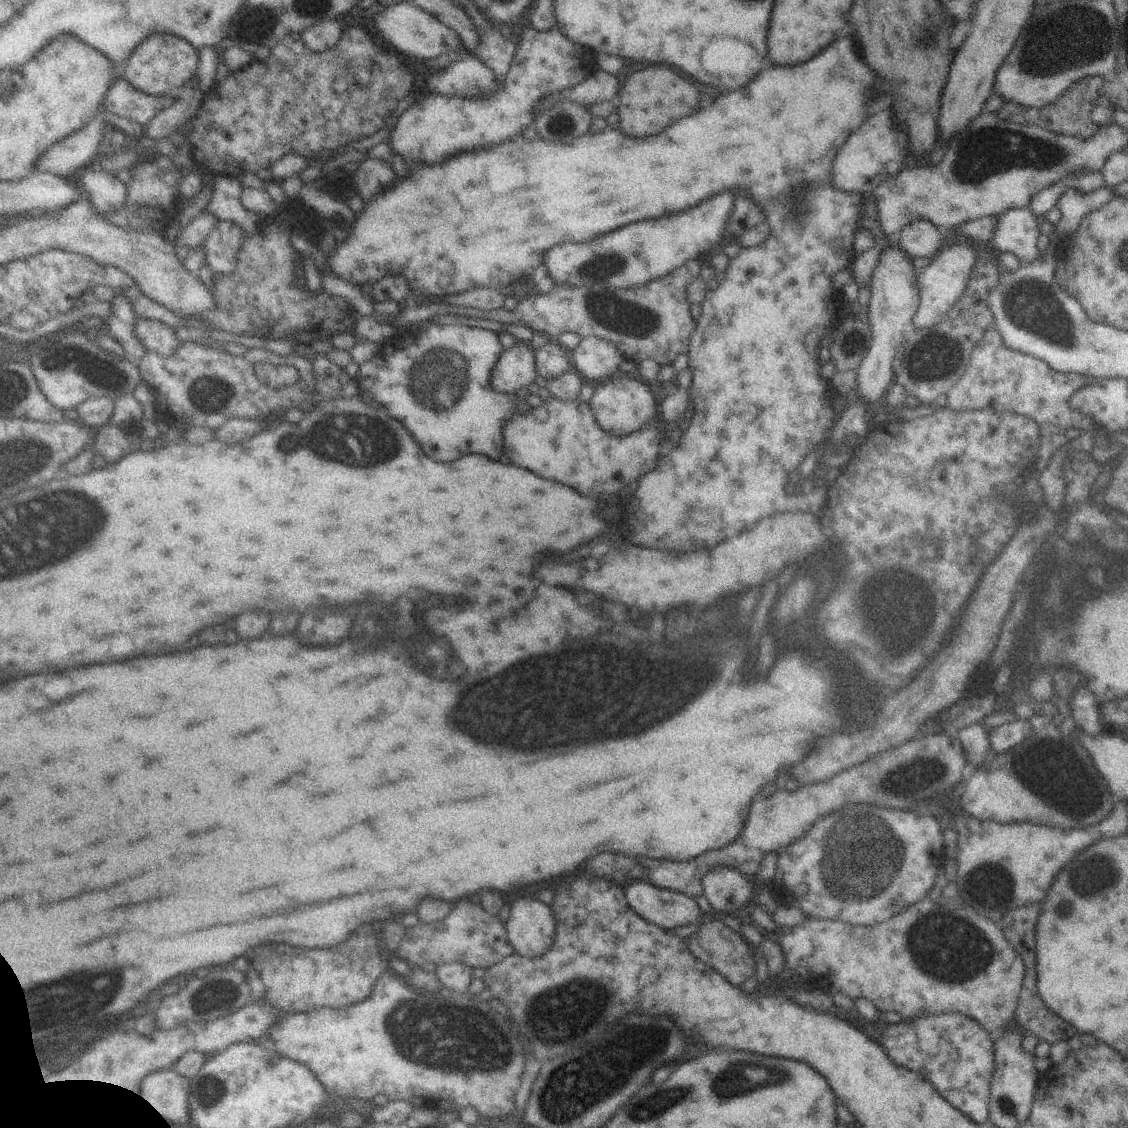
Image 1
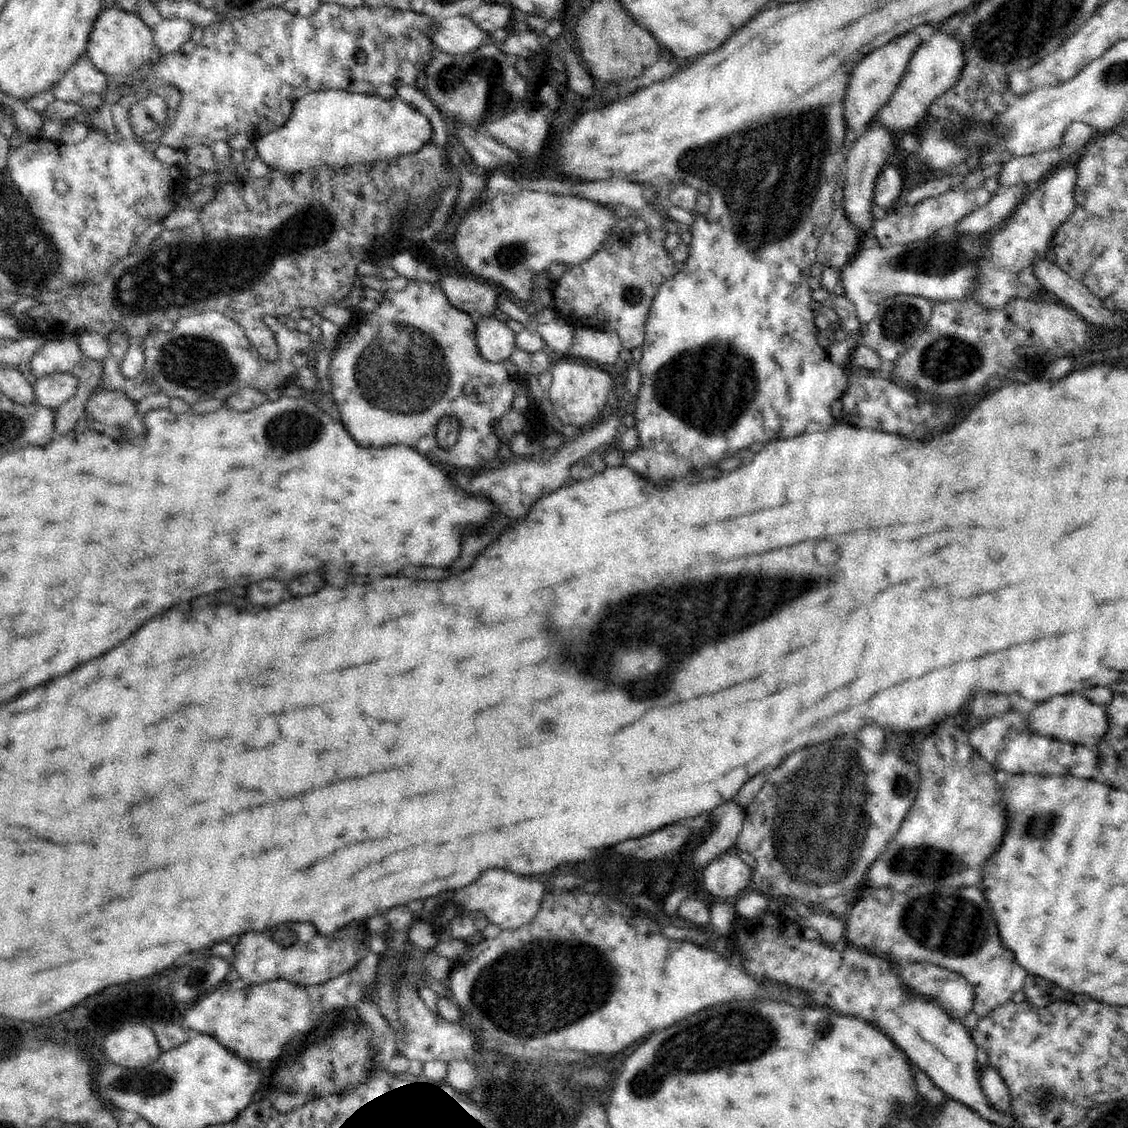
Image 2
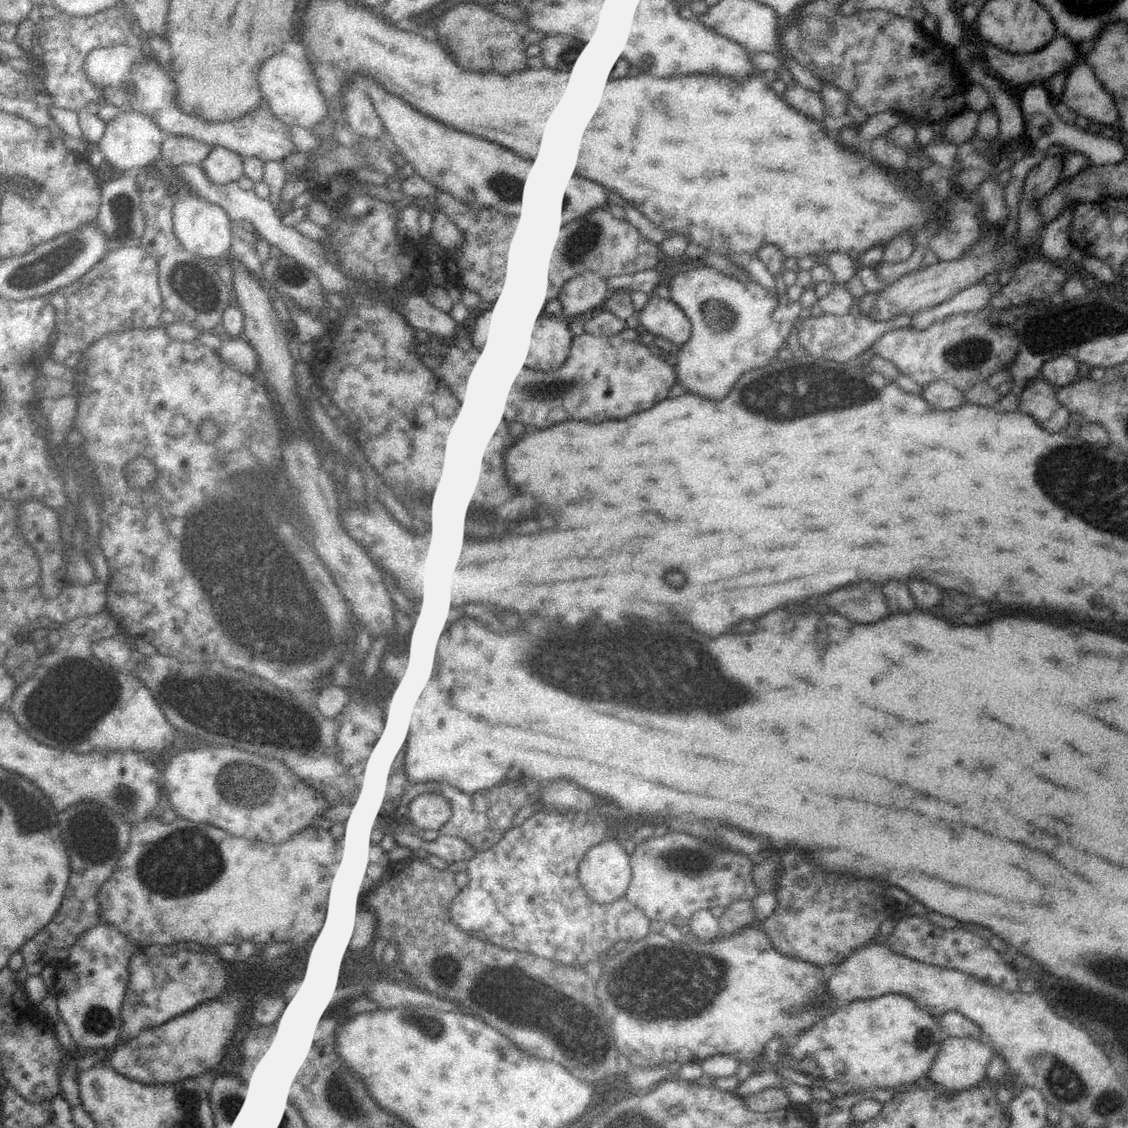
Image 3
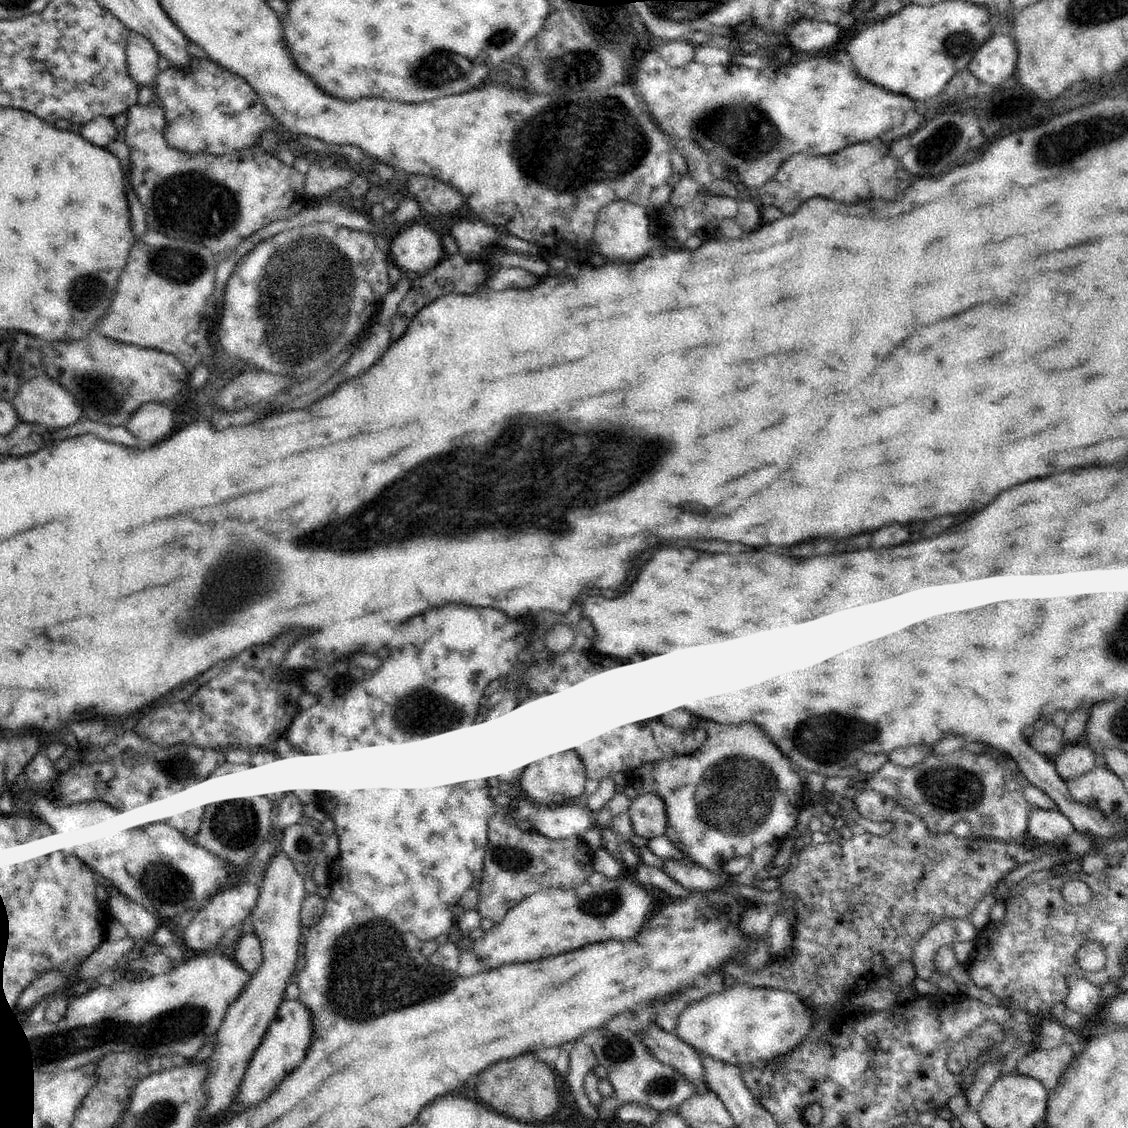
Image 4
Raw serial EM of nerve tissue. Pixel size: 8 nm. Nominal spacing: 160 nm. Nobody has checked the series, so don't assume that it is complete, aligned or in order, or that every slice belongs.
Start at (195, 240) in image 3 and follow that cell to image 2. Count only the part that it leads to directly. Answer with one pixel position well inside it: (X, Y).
(910, 223)

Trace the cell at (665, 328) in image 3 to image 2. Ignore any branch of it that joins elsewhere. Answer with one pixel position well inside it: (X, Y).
(496, 341)

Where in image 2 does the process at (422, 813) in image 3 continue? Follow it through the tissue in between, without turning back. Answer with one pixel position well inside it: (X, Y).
(728, 876)

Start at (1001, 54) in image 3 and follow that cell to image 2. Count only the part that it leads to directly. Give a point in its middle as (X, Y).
(85, 77)

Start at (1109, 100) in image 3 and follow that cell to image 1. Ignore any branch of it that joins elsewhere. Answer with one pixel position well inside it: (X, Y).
(68, 159)

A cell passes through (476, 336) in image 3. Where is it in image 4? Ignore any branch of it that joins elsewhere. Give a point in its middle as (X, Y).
(554, 775)

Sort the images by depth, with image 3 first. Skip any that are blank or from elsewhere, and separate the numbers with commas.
3, 1, 4, 2

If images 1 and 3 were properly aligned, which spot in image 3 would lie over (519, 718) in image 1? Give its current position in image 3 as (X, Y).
(625, 665)

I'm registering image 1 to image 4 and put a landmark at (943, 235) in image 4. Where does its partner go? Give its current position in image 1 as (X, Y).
(213, 916)

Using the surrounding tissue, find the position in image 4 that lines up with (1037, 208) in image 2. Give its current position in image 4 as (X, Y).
(94, 928)

